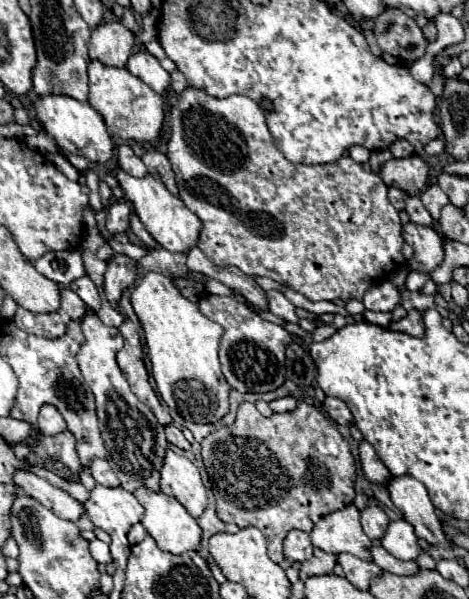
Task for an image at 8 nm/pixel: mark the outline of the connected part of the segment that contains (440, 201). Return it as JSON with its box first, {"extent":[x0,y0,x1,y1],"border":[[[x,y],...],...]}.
{"extent":[421,184,449,220],"border":[[[433,184],[433,186],[429,186],[429,188],[421,194],[421,202],[423,202],[423,206],[429,210],[429,214],[437,220],[441,208],[449,202],[449,198],[447,198],[447,194],[445,194],[437,184]]]}

